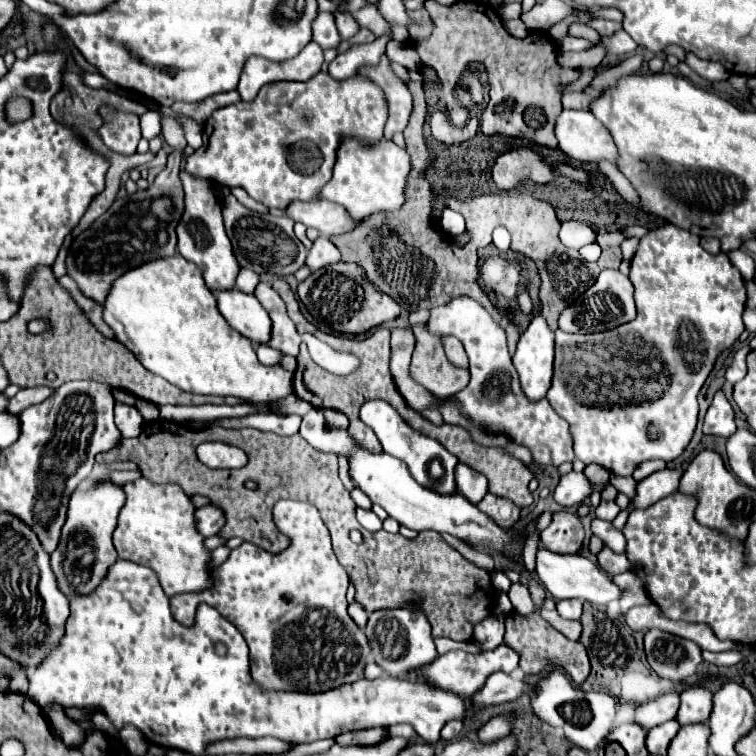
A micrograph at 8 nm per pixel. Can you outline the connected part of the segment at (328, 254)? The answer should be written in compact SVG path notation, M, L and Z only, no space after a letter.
M317 238L313 242L313 246L309 248L307 252L307 260L305 260L305 266L315 272L319 268L325 268L327 264L335 264L341 260L341 254L339 250L329 242L329 238Z

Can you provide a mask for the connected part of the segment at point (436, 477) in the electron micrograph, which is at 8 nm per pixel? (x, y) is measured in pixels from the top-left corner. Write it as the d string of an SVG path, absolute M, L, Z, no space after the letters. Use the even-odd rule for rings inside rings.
M369 400L367 404L363 404L361 412L359 412L361 420L373 428L373 432L377 434L383 450L399 460L403 460L413 476L413 480L417 484L423 484L423 488L431 488L437 490L439 494L451 494L457 492L457 484L455 484L455 466L459 464L459 460L449 454L437 440L431 440L415 430L411 430L401 416L383 400Z

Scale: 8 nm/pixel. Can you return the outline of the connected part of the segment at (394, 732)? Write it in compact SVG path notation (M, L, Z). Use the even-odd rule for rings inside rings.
M398 724L389 728L389 735L392 737L403 737L409 742L414 736L415 731L409 724Z

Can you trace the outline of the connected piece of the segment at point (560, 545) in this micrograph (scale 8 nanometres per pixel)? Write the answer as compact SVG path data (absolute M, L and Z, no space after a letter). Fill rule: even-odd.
M567 510L555 512L551 524L541 532L541 544L551 552L579 554L585 540L585 530L577 514Z

